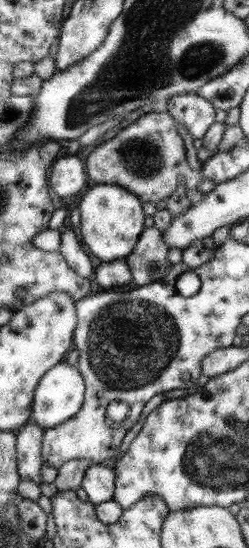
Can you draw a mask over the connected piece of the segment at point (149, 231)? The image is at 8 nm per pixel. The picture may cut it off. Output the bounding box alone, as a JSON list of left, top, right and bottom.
[124,227,172,287]

